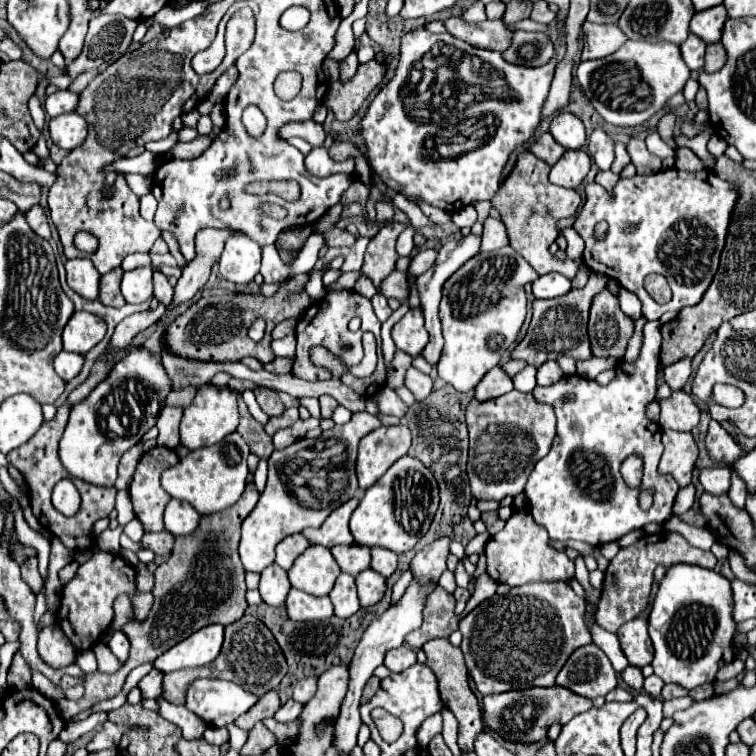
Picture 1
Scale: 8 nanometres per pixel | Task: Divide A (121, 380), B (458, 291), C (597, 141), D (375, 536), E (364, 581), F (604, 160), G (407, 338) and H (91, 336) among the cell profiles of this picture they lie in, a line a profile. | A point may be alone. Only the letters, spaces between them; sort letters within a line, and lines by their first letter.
A
B
C F
D
E
G
H

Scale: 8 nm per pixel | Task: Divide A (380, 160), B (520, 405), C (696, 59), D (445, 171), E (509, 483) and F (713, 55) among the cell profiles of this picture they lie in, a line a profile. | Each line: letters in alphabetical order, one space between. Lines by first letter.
A D
B E
C
F

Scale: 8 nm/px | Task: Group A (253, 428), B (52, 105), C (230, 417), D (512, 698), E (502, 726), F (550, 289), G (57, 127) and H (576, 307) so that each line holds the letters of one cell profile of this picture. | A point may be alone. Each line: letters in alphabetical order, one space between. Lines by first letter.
A
B
C
D E
F
G
H

